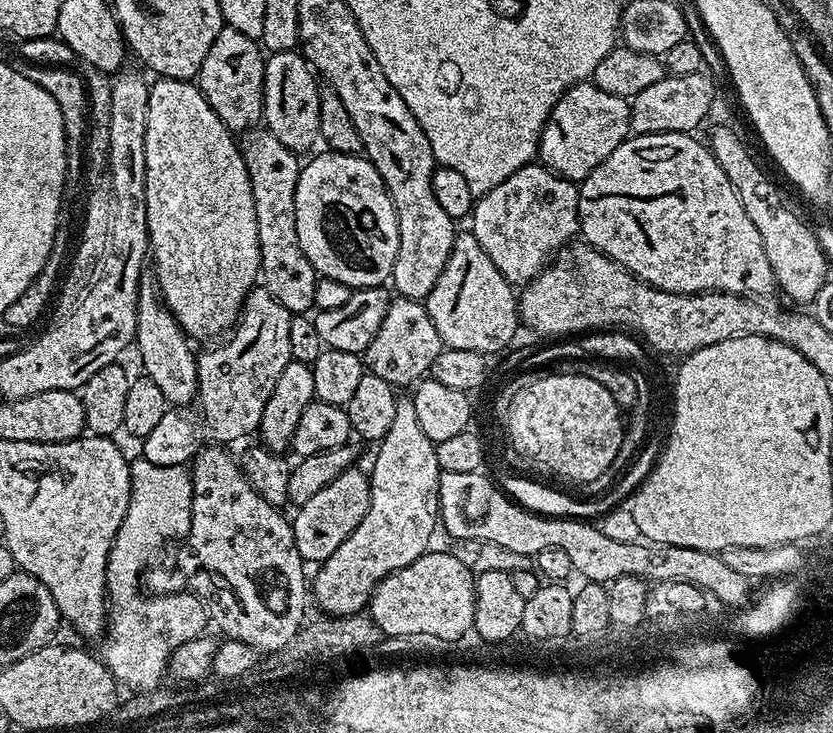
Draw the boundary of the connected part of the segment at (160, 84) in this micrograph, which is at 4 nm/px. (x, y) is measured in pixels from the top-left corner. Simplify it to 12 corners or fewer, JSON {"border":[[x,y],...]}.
{"border":[[190,80],[146,110],[146,222],[189,337],[260,276],[250,174]]}

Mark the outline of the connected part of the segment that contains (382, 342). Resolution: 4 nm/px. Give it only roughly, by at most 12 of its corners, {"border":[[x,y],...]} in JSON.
{"border":[[396,298],[362,354],[371,375],[412,386],[441,351],[423,303]]}

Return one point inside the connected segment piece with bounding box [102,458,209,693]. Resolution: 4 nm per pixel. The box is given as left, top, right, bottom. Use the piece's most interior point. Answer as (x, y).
(142, 634)

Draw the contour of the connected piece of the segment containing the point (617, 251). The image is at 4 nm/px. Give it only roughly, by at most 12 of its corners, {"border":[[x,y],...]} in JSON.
{"border":[[629,135],[579,235],[667,292],[767,297],[762,238],[707,143]]}

